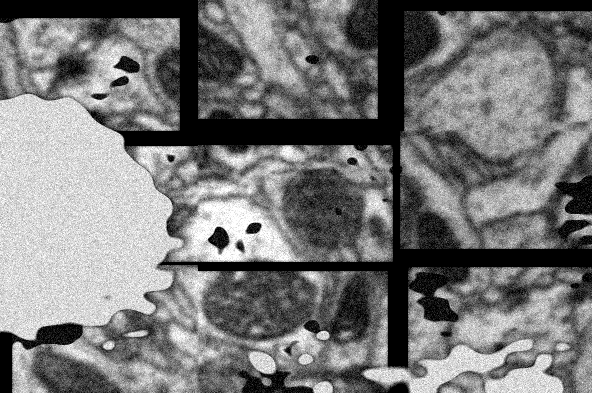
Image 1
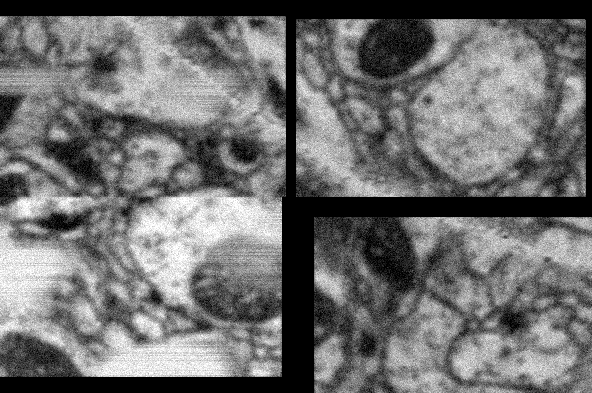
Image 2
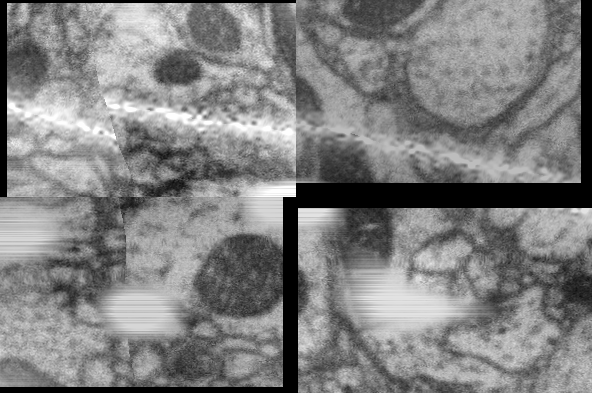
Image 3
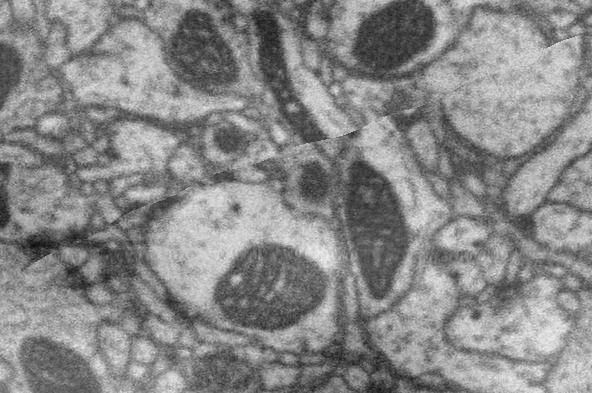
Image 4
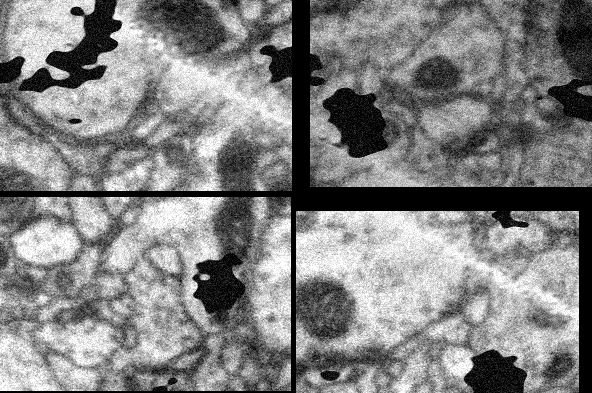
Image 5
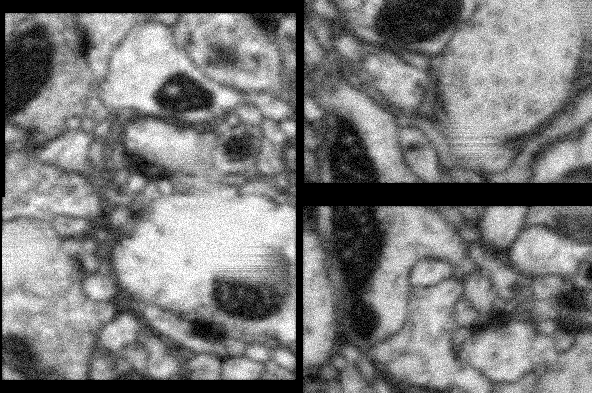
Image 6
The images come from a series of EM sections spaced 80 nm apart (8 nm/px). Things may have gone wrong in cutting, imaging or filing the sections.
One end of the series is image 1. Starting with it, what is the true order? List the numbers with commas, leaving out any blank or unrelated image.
1, 2, 4, 3, 6, 5

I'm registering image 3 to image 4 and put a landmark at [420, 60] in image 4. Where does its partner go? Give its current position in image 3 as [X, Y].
[413, 20]

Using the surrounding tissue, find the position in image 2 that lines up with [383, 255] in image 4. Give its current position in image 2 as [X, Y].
[392, 287]

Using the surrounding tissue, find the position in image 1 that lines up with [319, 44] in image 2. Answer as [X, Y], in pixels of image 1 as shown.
[303, 18]

